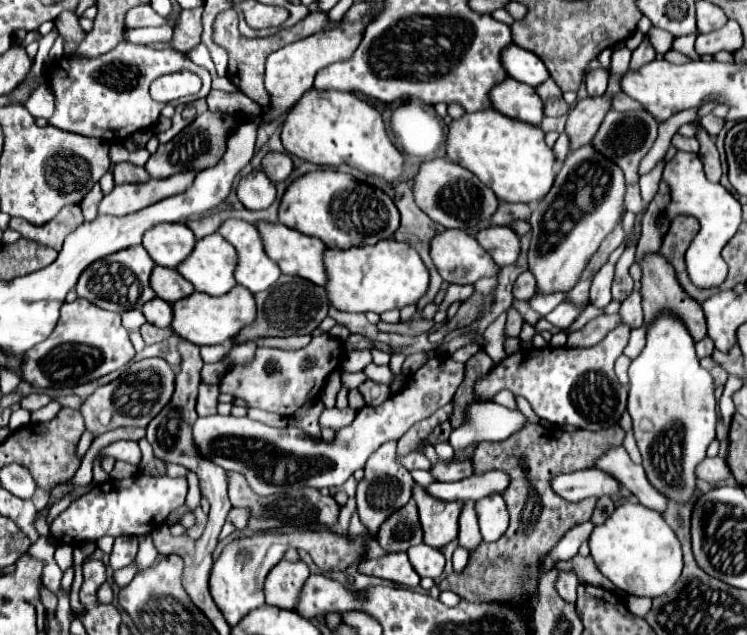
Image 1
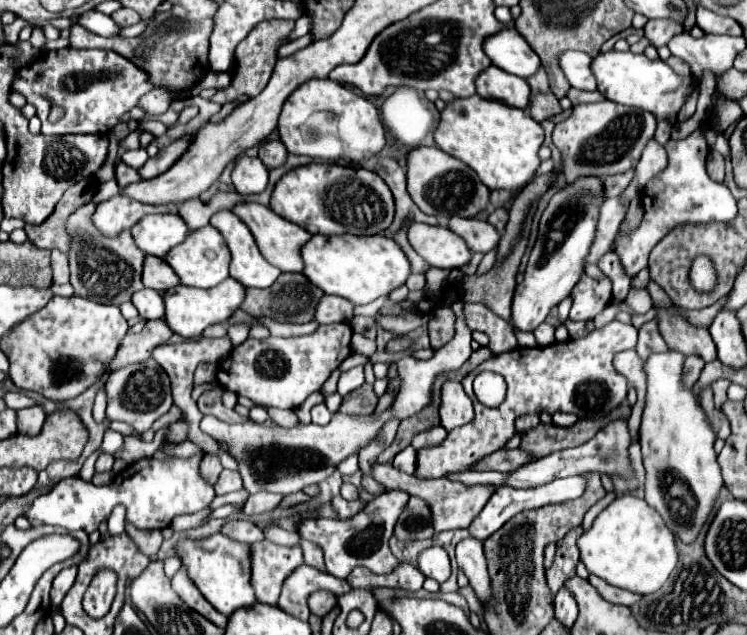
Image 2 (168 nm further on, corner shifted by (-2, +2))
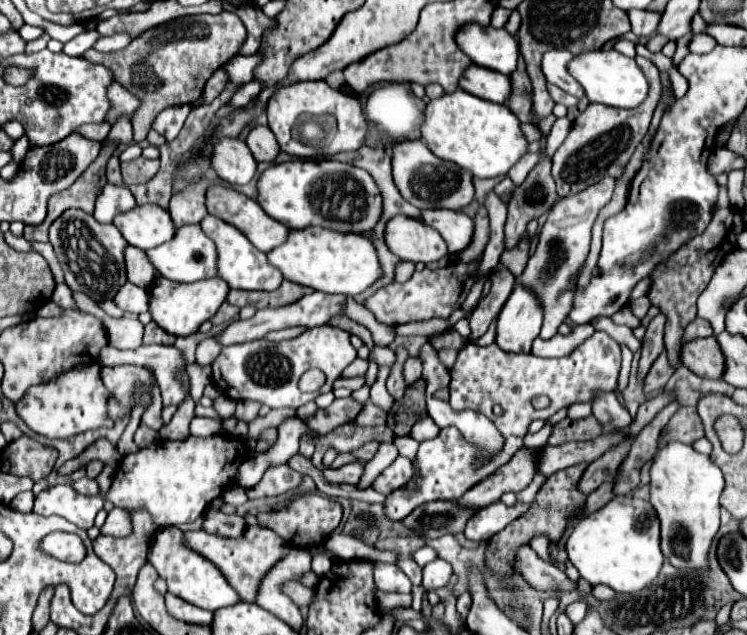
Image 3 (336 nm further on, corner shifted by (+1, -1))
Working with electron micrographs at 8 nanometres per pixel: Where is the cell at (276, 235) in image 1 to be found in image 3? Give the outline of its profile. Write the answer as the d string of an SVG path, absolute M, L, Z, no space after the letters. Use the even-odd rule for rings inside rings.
M210 187L208 189L208 197L206 197L206 205L208 205L208 213L224 219L226 223L238 227L250 241L256 249L264 251L264 253L270 253L272 249L276 249L278 245L282 245L286 239L288 239L288 233L290 229L278 221L274 221L270 215L264 213L264 209L250 197L234 191L234 189L226 189L226 187Z

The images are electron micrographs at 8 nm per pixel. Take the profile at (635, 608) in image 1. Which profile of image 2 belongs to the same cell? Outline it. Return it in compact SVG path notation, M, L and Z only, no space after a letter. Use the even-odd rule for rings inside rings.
M589 576L589 582L601 590L601 596L603 596L605 600L615 602L615 604L621 604L621 606L631 606L631 604L635 604L635 600L641 598L639 594L633 594L633 592L623 590L623 588L617 588L617 586L611 586L611 584L607 584L605 580L595 578L595 576Z

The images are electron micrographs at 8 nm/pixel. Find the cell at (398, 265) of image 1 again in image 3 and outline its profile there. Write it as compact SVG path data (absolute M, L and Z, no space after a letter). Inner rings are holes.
M328 229L290 231L288 241L268 253L268 261L278 267L288 281L312 287L314 291L340 293L346 297L356 297L364 293L370 285L384 277L378 253L368 237L354 233L332 233Z

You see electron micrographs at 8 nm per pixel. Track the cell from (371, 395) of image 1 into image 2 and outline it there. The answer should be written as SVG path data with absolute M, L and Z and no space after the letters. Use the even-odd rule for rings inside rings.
M371 388L369 394L365 394L363 390L355 390L343 398L339 412L353 416L369 416L375 410L375 406L377 406L377 396Z

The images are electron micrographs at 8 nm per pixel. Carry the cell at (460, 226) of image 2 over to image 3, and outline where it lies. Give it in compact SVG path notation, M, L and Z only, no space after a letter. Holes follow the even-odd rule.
M430 209L422 213L422 221L430 227L434 227L444 241L448 243L450 253L464 251L474 237L474 221L464 213L452 213L452 211L438 211Z

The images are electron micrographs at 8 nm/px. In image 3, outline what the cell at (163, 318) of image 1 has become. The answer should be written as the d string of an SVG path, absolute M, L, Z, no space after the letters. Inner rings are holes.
M128 283L124 285L124 289L120 289L120 293L116 295L116 301L114 301L122 311L128 311L128 313L146 313L148 307L150 307L150 295L146 289L138 289L136 285Z

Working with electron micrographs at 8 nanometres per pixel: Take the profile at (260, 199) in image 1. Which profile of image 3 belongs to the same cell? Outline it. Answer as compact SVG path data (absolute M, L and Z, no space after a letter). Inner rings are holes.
M220 141L212 153L212 169L230 185L246 185L256 175L256 159L244 141Z

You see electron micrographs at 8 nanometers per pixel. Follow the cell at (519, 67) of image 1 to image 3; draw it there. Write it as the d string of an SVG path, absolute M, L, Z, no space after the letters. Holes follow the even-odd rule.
M464 25L456 39L460 41L460 49L472 57L472 63L504 75L516 71L520 47L516 37L506 29L494 29L492 25Z

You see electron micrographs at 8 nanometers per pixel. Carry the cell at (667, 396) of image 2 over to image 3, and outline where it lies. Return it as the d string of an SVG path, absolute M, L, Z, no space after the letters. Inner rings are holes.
M662 441L650 467L650 503L658 513L662 527L662 553L676 567L700 569L706 565L708 549L720 527L720 495L724 489L724 477L718 465L712 463L708 455L702 455L682 441Z

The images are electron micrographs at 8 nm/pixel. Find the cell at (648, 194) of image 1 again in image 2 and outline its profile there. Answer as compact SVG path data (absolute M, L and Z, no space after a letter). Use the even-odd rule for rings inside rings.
M617 50L601 52L597 58L593 58L591 70L597 80L597 90L607 100L613 100L625 106L637 106L657 116L659 124L657 124L655 138L659 144L665 144L671 134L671 124L667 124L665 118L675 122L677 112L683 106L685 98L697 86L693 76L687 76L687 78L677 76L663 60L649 60L645 54L633 54L633 52L617 52Z

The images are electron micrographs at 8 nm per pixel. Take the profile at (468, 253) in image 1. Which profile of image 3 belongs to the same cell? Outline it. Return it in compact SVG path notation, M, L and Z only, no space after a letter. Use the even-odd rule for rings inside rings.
M392 217L386 229L386 241L392 253L412 263L432 263L448 255L448 245L432 227L410 217Z

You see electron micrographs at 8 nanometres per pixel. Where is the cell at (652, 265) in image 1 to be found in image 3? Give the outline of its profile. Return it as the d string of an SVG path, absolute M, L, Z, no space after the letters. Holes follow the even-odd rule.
M714 337L684 341L680 349L680 363L700 377L720 379L724 371L724 355Z

